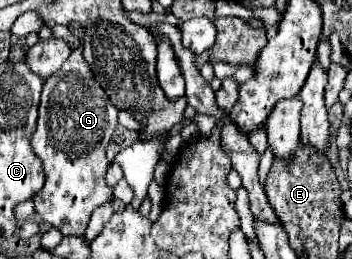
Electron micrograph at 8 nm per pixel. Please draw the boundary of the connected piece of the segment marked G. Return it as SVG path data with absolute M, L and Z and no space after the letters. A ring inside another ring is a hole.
M70 23L68 29L76 39L80 39L80 45L72 51L62 69L46 79L42 89L38 127L32 137L32 151L42 161L46 183L42 191L34 195L34 203L36 213L42 217L42 221L56 227L64 237L82 237L92 211L112 199L112 189L104 179L108 171L106 145L110 143L112 131L118 123L118 113L94 79L82 55L84 27L80 23Z

